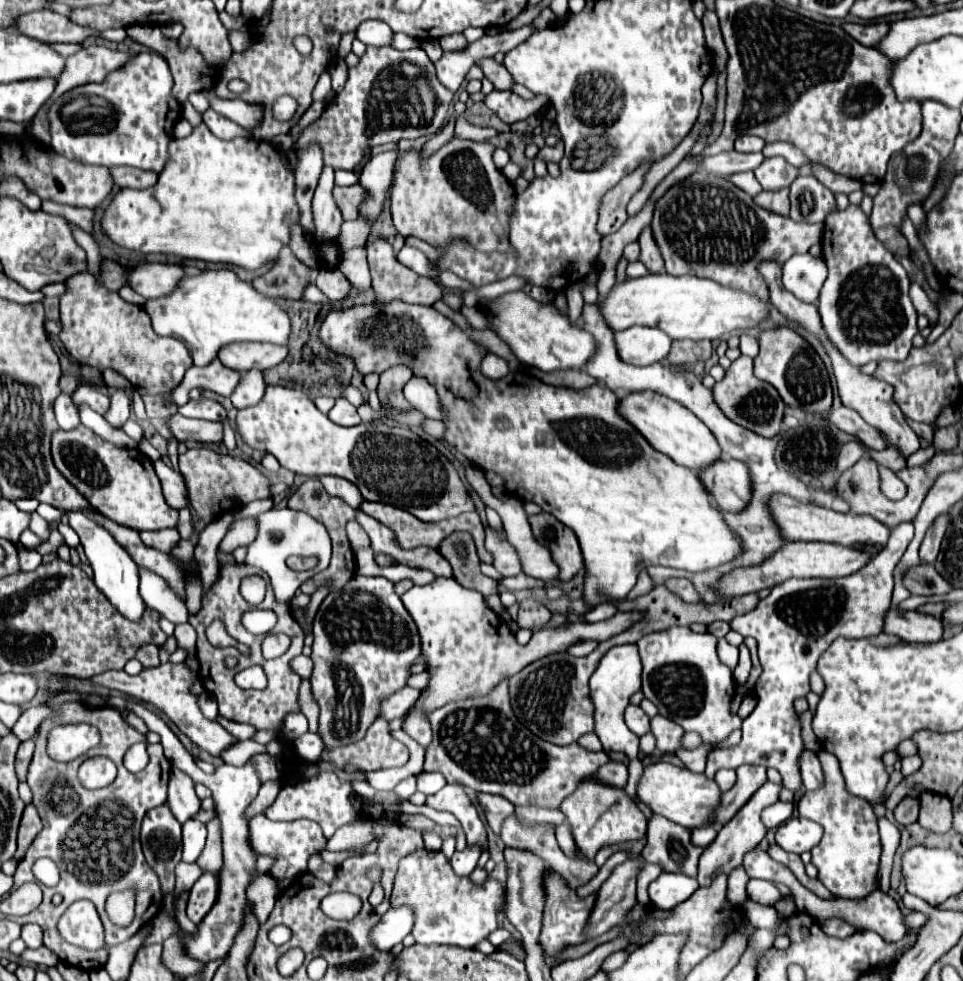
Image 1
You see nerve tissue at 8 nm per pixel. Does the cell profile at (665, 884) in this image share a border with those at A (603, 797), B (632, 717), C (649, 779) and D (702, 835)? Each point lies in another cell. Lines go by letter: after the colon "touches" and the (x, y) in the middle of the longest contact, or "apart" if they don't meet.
A: apart
B: apart
C: apart
D: apart

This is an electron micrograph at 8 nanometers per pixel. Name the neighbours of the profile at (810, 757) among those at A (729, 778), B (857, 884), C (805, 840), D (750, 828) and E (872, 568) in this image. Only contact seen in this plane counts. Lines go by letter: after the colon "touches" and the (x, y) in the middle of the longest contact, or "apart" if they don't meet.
A: apart
B: touches (821, 772)
C: apart
D: apart
E: touches (798, 767)

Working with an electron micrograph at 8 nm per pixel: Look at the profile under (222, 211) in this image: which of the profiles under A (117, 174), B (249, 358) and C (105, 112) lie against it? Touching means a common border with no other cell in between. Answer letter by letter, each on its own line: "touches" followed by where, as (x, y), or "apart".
A: touches (141, 188)
B: apart
C: touches (167, 155)

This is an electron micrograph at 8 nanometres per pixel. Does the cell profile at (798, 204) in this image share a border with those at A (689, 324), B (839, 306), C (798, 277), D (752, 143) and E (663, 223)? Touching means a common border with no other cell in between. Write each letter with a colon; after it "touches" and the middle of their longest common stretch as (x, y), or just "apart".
A: apart
B: touches (828, 214)
C: apart
D: apart
E: touches (804, 221)

